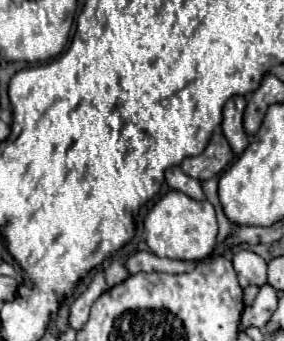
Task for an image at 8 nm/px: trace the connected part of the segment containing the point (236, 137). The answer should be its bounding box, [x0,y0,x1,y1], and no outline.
[223,96,249,154]

